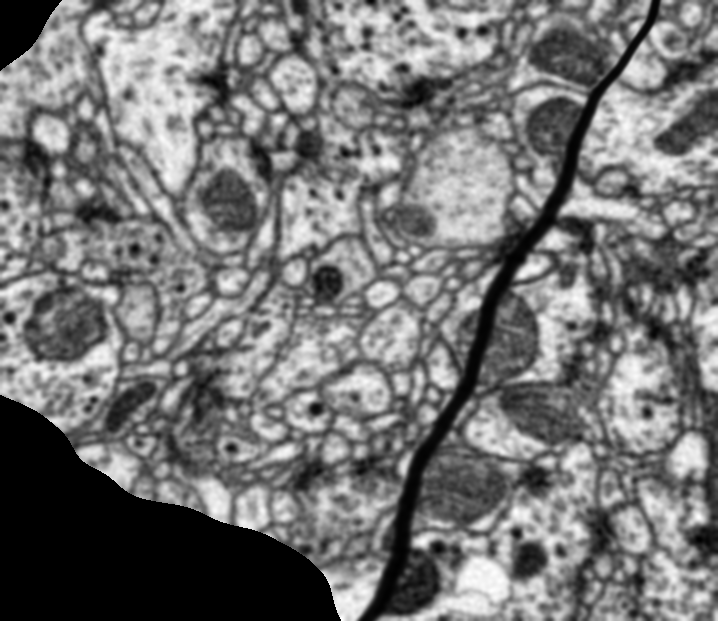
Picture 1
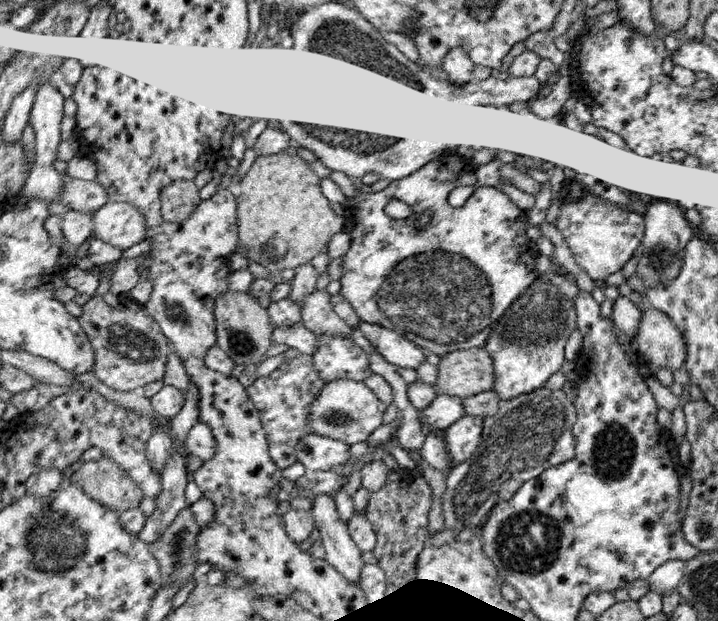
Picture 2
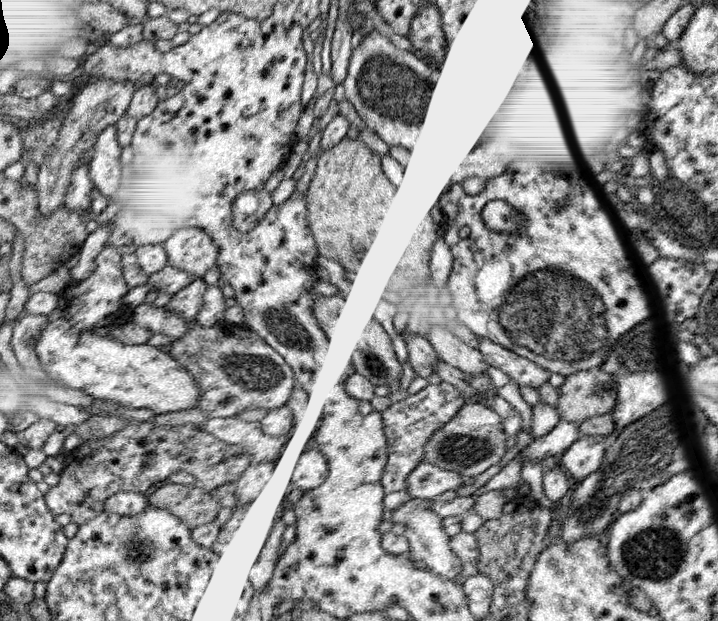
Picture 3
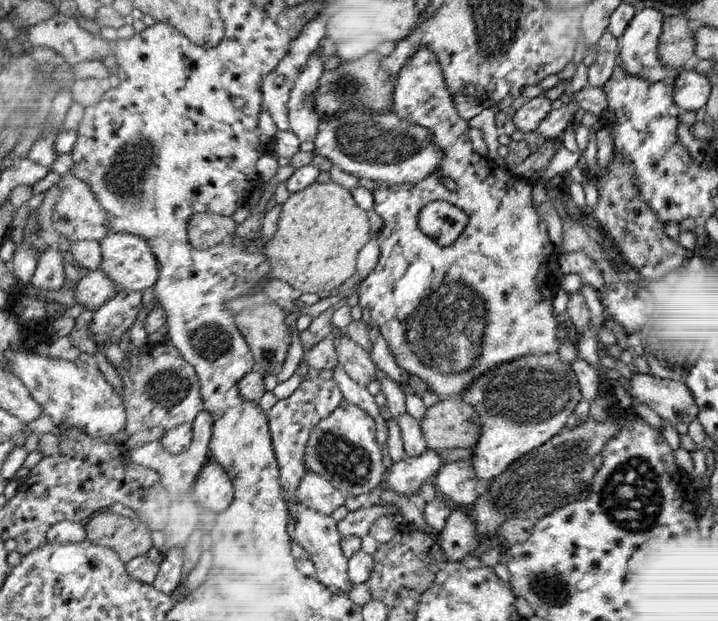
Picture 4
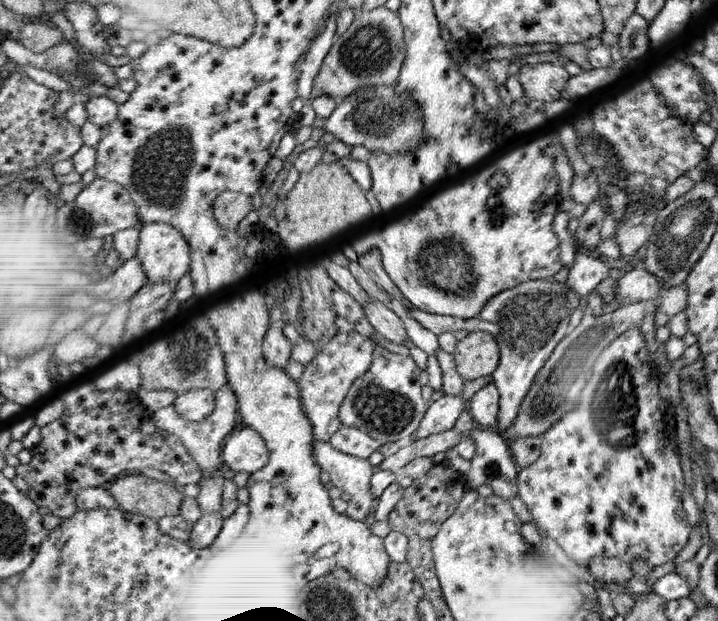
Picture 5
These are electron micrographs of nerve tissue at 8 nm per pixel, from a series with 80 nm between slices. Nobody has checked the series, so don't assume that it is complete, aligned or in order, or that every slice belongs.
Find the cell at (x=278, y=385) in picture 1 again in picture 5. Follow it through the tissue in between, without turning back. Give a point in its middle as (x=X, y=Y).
(x=325, y=384)

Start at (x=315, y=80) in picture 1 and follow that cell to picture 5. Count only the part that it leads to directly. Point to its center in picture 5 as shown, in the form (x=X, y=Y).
(x=164, y=251)

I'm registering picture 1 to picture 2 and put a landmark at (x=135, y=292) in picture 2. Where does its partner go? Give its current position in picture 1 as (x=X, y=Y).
(x=267, y=156)

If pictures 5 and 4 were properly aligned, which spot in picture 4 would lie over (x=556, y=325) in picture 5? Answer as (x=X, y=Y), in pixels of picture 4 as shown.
(x=553, y=414)

